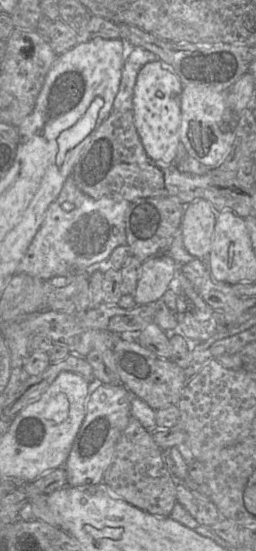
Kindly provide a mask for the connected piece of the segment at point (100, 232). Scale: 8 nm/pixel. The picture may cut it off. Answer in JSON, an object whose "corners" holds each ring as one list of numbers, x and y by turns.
{"corners":[[69,176,58,197,49,205,43,222,17,267,17,273,25,273,42,280,86,271,93,264,107,261,113,250,126,244,125,214,129,201,108,198,94,199,83,193,73,176]]}

